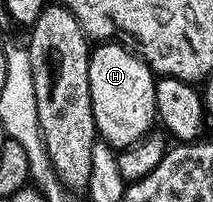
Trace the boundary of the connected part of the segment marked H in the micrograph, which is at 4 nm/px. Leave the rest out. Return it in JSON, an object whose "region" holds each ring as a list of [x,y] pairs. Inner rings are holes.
{"region":[[[118,42],[99,43],[90,53],[88,66],[94,127],[97,135],[115,150],[130,148],[140,142],[156,124],[155,73],[141,56],[126,48],[121,48]]]}

